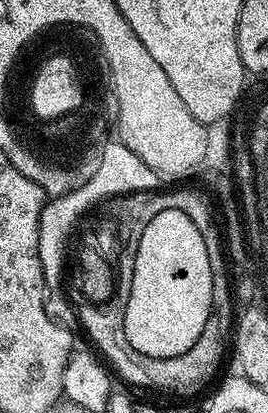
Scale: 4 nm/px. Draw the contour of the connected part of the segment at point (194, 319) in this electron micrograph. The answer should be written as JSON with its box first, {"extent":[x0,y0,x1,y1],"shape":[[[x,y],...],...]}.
{"extent":[121,208,216,358],"shape":[[[168,208],[167,211],[154,214],[146,222],[147,227],[144,228],[144,234],[140,237],[140,244],[136,248],[136,264],[134,265],[132,280],[130,281],[130,295],[128,296],[128,304],[122,310],[121,324],[128,336],[128,344],[132,344],[132,348],[136,348],[136,352],[140,352],[149,358],[182,358],[198,342],[200,332],[204,332],[204,328],[210,319],[210,311],[214,309],[214,281],[212,280],[212,272],[216,269],[216,266],[215,263],[210,263],[212,254],[205,247],[204,236],[196,228],[192,218],[184,211]]]}

